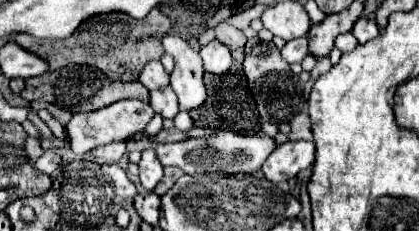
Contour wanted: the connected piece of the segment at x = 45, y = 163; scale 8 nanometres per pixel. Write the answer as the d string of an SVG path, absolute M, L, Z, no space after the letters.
M49 149L49 151L45 151L45 153L37 159L35 169L37 169L39 173L43 173L43 175L53 175L53 173L59 169L59 165L61 165L61 157L59 157L53 149Z

